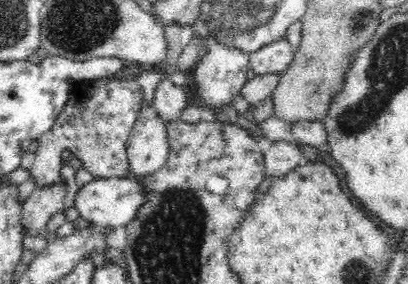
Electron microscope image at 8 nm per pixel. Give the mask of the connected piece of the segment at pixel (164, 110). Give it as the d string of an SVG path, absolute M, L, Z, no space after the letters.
M163 78L154 91L153 106L166 121L180 120L182 109L188 105L187 93L169 78Z

